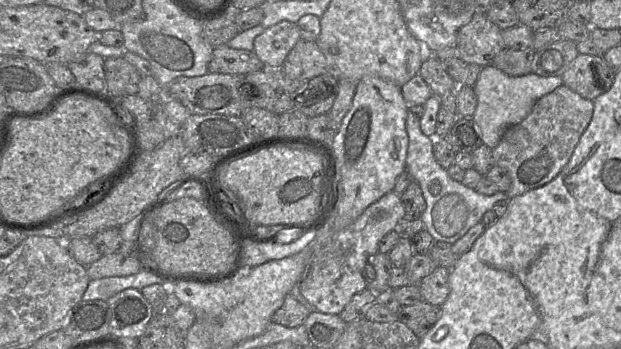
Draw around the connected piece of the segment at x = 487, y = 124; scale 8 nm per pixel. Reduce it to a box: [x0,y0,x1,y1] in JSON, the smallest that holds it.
[473,65,563,149]

